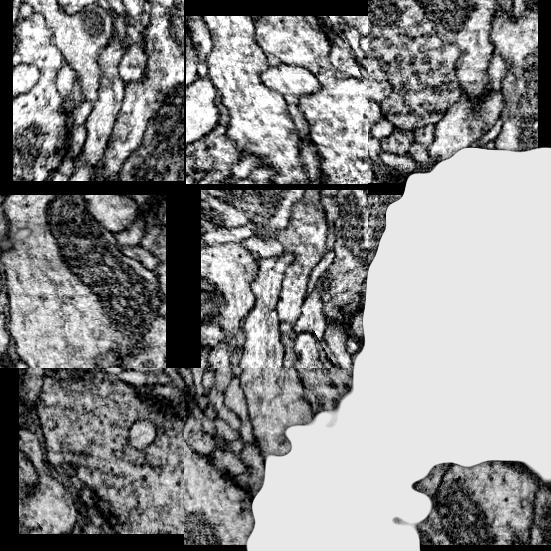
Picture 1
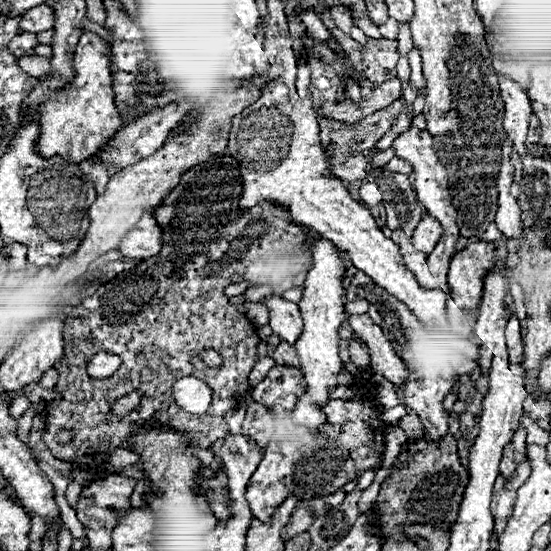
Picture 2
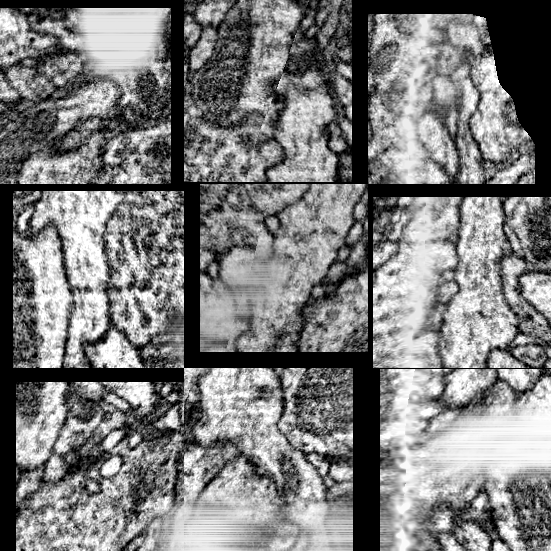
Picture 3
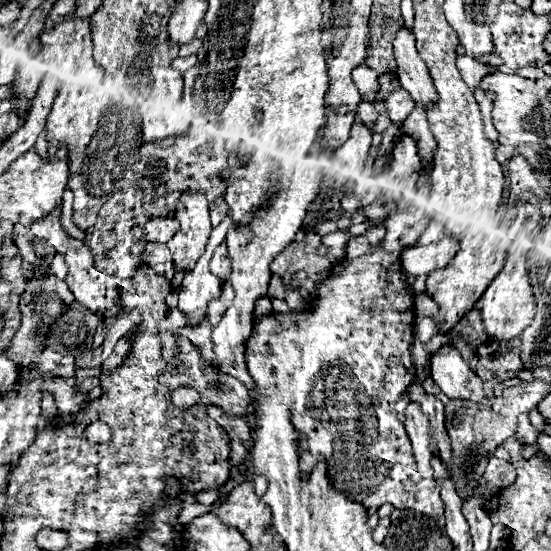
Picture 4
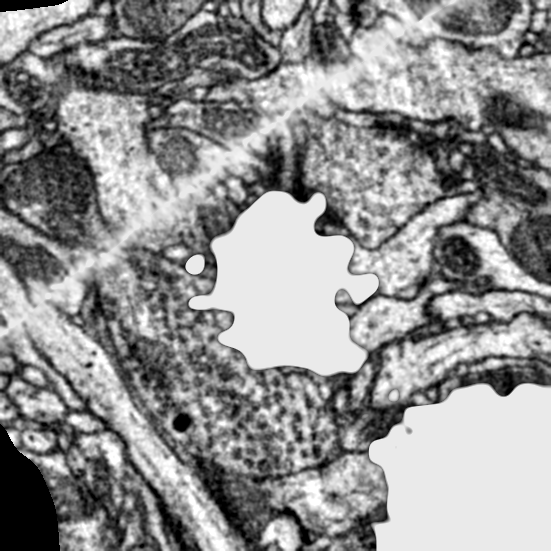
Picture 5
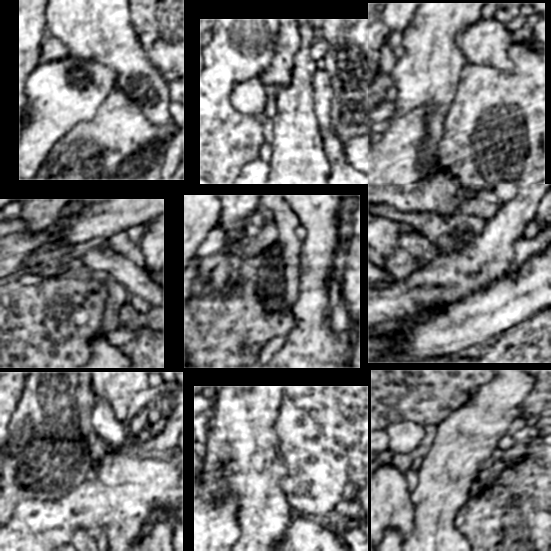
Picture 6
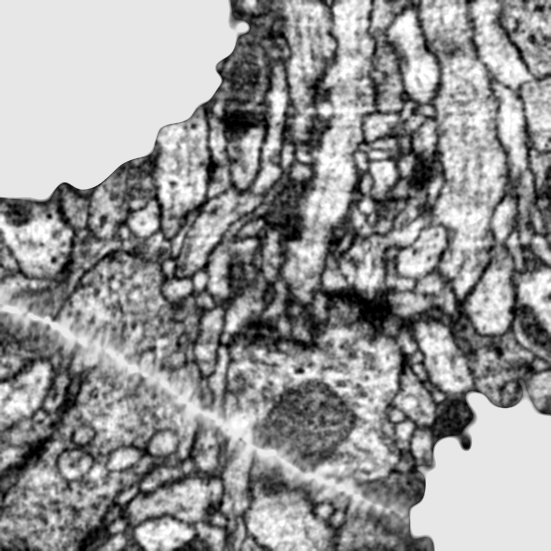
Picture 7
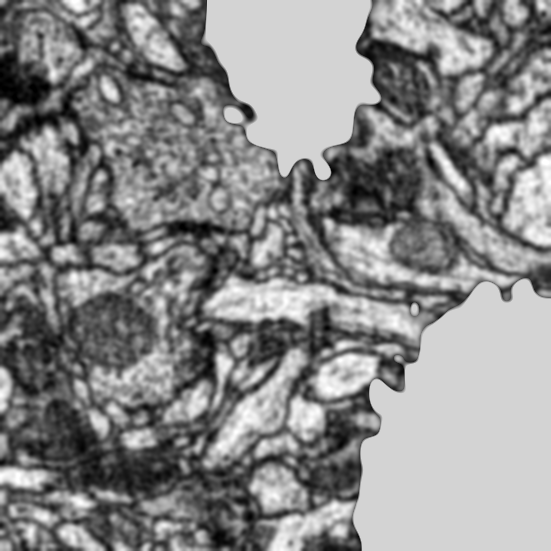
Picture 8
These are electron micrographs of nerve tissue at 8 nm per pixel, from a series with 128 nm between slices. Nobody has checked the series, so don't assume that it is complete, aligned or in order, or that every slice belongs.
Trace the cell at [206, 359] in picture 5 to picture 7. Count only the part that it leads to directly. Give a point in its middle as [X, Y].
[127, 188]

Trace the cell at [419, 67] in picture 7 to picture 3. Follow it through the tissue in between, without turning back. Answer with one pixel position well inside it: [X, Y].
[441, 147]

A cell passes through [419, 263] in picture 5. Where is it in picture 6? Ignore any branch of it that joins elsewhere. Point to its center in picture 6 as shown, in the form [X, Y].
[83, 9]

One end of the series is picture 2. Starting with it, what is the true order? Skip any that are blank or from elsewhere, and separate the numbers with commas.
2, 8, 7, 4, 1, 3, 6, 5

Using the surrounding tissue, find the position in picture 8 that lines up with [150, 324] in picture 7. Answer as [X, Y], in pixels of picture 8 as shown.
[224, 170]

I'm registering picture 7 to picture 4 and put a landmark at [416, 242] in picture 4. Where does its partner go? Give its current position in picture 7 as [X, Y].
[410, 244]

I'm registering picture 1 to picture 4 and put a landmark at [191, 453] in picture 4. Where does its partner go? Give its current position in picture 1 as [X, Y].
[71, 433]

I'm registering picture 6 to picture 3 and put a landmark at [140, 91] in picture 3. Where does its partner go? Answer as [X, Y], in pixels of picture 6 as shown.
[533, 260]

